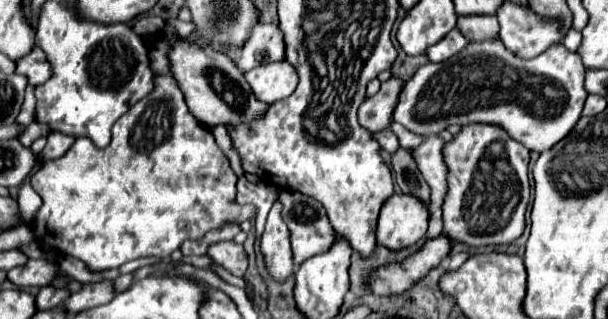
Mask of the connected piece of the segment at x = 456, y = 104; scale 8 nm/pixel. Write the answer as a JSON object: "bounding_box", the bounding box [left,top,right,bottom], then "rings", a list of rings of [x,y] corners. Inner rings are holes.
{"bounding_box":[394,37,588,241],"rings":[[[494,37],[486,41],[470,41],[462,53],[442,63],[426,63],[406,81],[394,109],[394,121],[404,125],[410,133],[424,137],[420,147],[410,149],[418,171],[430,185],[430,197],[434,201],[424,241],[442,233],[442,201],[446,197],[448,181],[442,157],[446,141],[440,137],[440,131],[454,123],[498,125],[506,129],[514,141],[526,145],[530,151],[542,153],[562,141],[580,119],[588,97],[582,77],[582,59],[564,45],[552,45],[534,59],[520,59],[502,45],[500,37]],[[558,107],[562,107],[562,113],[558,113]]]}

